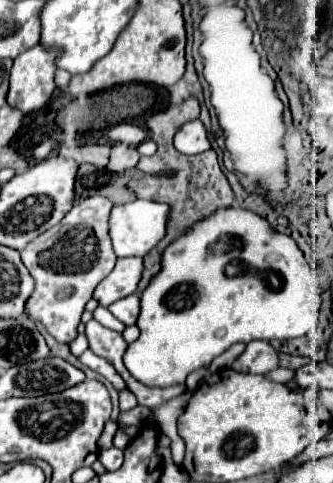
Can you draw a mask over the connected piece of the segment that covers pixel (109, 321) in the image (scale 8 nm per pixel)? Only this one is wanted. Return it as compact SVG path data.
M101 305L93 311L93 319L97 319L103 327L109 327L109 329L115 329L115 331L123 331L125 329L125 325L119 321L119 319L115 319L111 313L109 313L109 309L103 309Z

